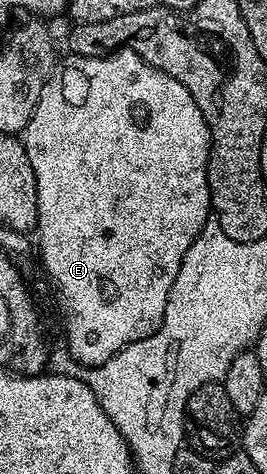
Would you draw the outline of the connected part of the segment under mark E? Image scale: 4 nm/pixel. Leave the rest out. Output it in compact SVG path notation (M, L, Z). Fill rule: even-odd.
M123 47L104 57L70 55L67 58L63 65L61 62L55 68L44 83L44 91L40 91L40 99L36 99L36 107L24 130L24 144L28 151L28 159L32 163L32 171L36 175L36 249L42 252L42 265L58 288L58 301L62 304L62 321L66 324L65 348L80 364L89 367L104 364L124 347L152 335L162 326L168 291L172 291L172 283L176 283L176 271L180 271L180 263L188 247L192 247L192 243L212 217L210 188L206 178L210 158L210 132L204 123L200 107L196 107L196 99L188 95L188 87L184 87L184 83L172 79L164 71L152 67L131 49Z

